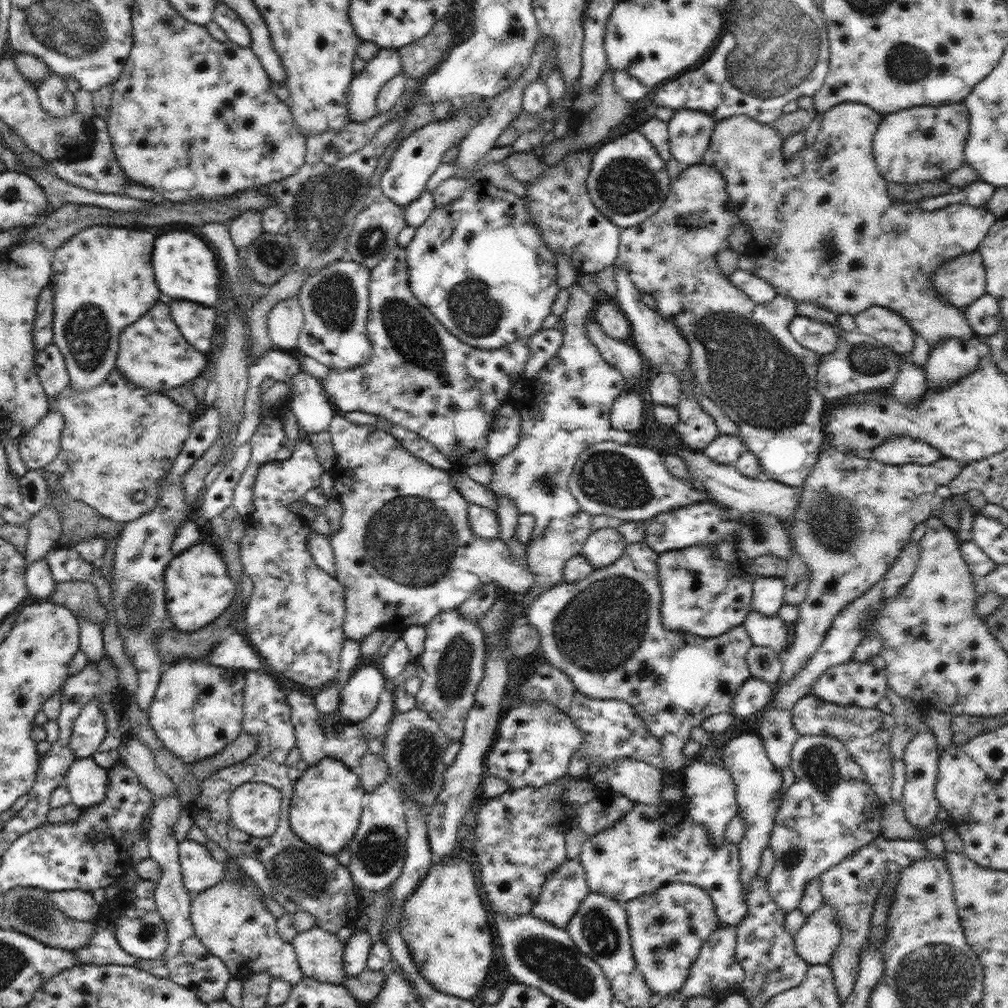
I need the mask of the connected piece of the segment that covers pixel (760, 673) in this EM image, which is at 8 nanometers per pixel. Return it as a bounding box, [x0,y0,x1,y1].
[745,644,782,684]

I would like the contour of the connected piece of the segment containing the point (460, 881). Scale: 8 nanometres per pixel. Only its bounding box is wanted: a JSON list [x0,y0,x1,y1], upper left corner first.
[400,855,494,1002]

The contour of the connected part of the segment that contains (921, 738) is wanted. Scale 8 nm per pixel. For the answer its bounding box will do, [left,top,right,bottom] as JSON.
[901,729,940,833]

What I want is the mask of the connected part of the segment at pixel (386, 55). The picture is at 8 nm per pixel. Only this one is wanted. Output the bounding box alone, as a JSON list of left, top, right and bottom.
[347,48,402,122]

